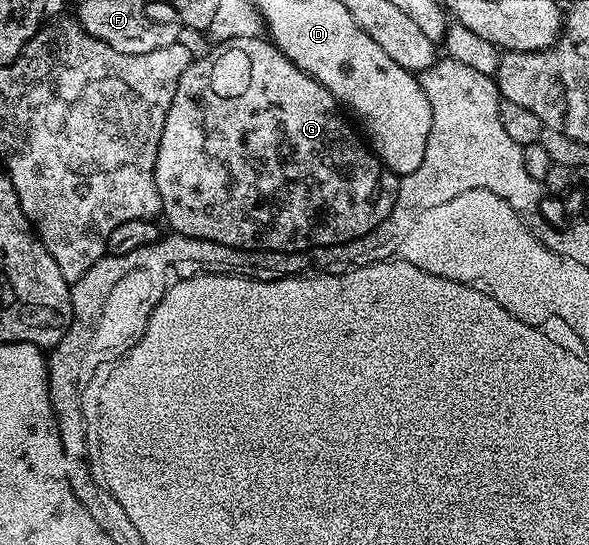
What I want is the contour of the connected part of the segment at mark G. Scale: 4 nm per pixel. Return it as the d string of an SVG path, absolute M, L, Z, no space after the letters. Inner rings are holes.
M259 36L238 38L212 49L213 52L206 53L201 60L200 57L193 59L182 78L178 78L178 90L174 90L174 102L170 102L166 126L162 126L162 142L158 146L154 182L158 186L163 219L168 219L168 224L172 227L169 229L178 236L202 238L218 242L222 246L251 252L305 254L318 248L330 248L348 240L362 238L364 234L374 230L390 214L395 204L396 191L400 189L400 180L395 172L382 170L382 165L371 147L361 139L355 127L352 129L348 125L349 117L342 111L340 101L330 94L330 90L326 90L326 86L322 86L317 80L310 78L310 74L294 66L294 62L290 62L290 58L286 58L286 54L282 54L282 50L278 50L271 39Z

